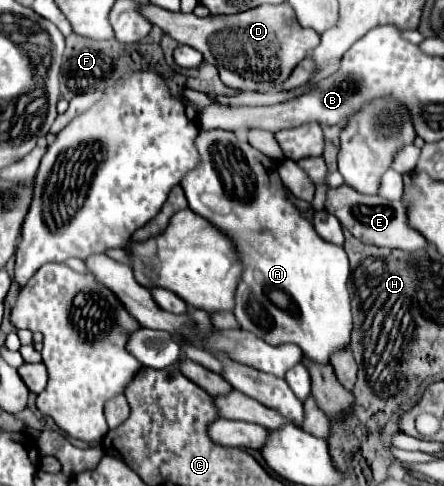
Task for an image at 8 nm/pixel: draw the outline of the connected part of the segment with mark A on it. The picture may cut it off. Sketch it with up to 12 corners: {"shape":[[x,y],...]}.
{"shape":[[201,131],[189,209],[231,235],[233,313],[329,365],[351,345],[349,261],[277,161]]}

